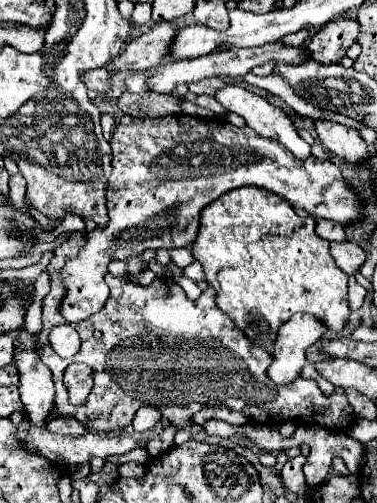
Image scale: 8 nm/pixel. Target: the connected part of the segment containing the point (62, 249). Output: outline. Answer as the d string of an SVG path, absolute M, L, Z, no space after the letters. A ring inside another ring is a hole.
M71 232L69 240L59 246L55 250L53 260L49 262L47 270L51 276L51 292L43 298L43 330L39 334L39 342L37 342L37 352L41 352L41 360L49 366L49 370L53 372L55 378L55 408L61 416L73 416L77 418L85 428L95 428L99 432L109 432L109 430L117 430L123 428L127 424L131 424L137 408L141 406L155 406L161 410L163 418L167 418L169 422L173 422L177 426L177 430L183 428L191 428L191 416L195 412L199 412L201 408L211 408L217 404L225 404L233 410L241 410L245 412L253 422L261 422L261 424L279 424L281 420L299 420L305 422L309 426L321 426L321 428L329 428L329 430L339 430L339 432L347 432L353 426L353 410L347 404L347 398L343 394L341 388L337 388L331 396L325 396L315 380L305 380L305 378L295 378L295 382L291 384L275 384L267 378L267 370L271 364L271 354L265 352L263 348L251 344L241 330L231 322L231 318L227 314L223 314L217 306L215 306L215 290L211 290L211 286L201 294L199 300L191 302L183 288L179 284L173 282L173 278L155 278L151 286L139 286L139 284L131 284L127 280L127 276L111 276L107 274L107 286L111 290L109 300L105 302L103 310L99 314L93 316L93 322L87 322L87 328L81 328L81 352L73 358L83 360L85 364L91 364L93 372L95 372L95 388L91 390L91 396L87 400L85 408L73 406L69 402L67 396L67 388L63 384L63 360L57 358L53 354L53 348L47 342L47 336L51 332L53 326L59 324L67 324L63 320L63 316L59 314L59 304L61 304L61 296L63 296L63 286L61 286L61 278L59 272L63 268L63 264L73 258L79 248L83 246L83 234L81 232ZM97 328L105 328L105 336L101 340L93 338L93 330Z

